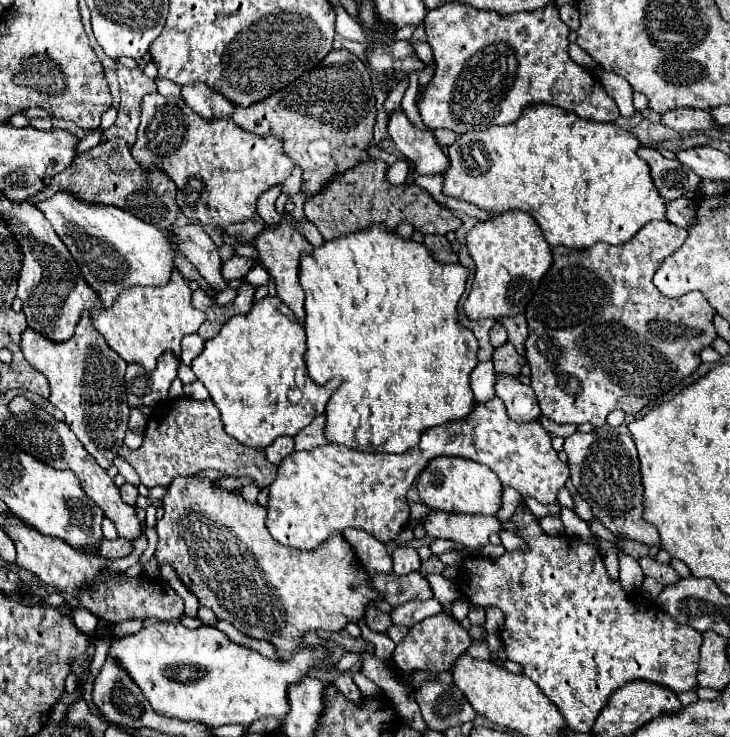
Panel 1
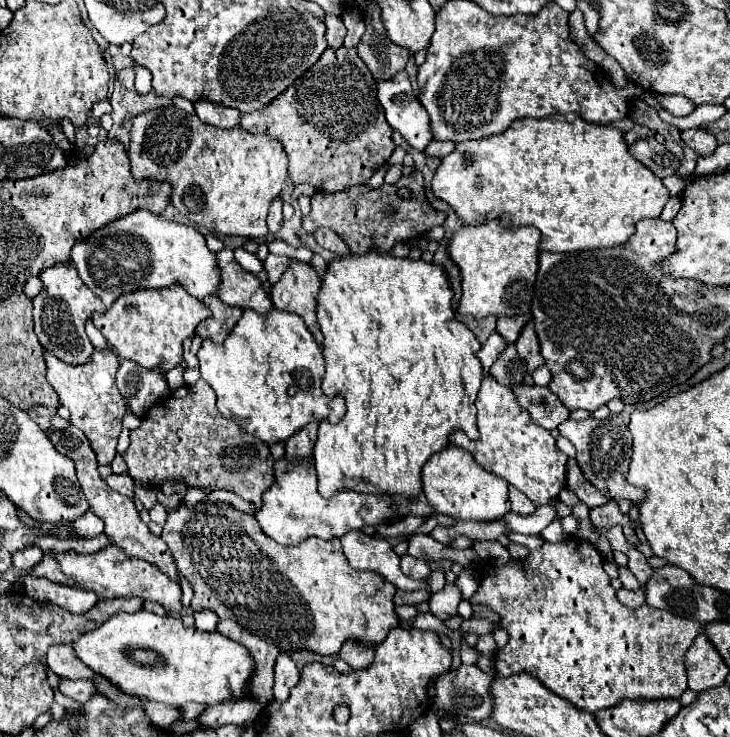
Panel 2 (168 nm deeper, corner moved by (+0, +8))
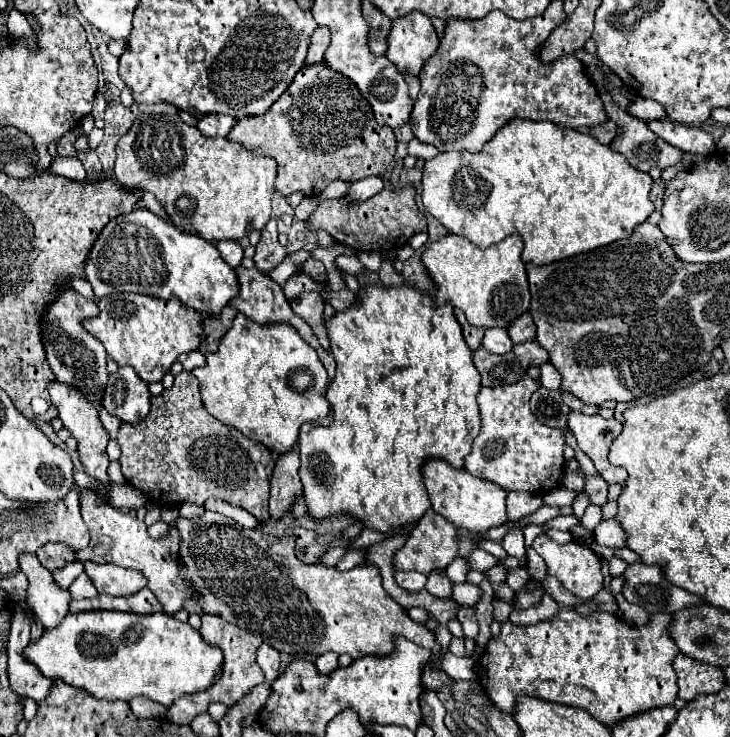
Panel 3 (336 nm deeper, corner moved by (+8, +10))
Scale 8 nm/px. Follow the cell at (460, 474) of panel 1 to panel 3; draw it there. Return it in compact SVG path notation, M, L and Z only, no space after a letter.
M434 457L424 461L420 473L430 495L432 509L456 527L468 529L472 533L482 533L506 523L506 495L504 489L500 489L500 485L474 477L464 467L456 469L448 461Z

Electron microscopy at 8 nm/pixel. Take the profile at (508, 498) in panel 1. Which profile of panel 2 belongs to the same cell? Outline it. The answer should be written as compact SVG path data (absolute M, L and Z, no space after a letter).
M510 487L510 501L512 501L512 513L516 515L532 515L536 505L520 491L516 491L516 487Z

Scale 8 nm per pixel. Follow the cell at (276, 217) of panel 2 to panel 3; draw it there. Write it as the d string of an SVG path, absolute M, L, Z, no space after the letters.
M272 217L266 227L262 229L262 237L256 245L256 255L254 255L254 263L256 269L266 273L270 269L274 269L282 259L286 257L284 247L278 241L278 231L276 231L276 219Z

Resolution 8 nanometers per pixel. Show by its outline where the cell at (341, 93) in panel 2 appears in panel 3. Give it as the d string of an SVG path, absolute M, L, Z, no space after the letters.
M324 61L304 65L300 73L296 73L292 85L280 95L280 99L266 113L236 121L236 125L228 133L228 139L244 143L244 147L256 155L276 159L278 163L276 191L280 191L282 195L302 191L306 197L316 197L334 179L348 179L354 183L370 175L384 175L386 167L390 165L396 153L394 131L388 127L378 129L372 107L360 95L358 87L346 75L330 69Z

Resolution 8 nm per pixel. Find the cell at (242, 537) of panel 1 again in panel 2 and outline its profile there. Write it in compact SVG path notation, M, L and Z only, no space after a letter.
M198 503L194 509L180 505L168 515L162 539L174 555L180 575L192 585L192 611L208 609L220 619L236 619L256 637L268 639L286 653L308 649L318 655L336 655L348 639L366 647L376 647L384 641L390 629L400 625L394 611L396 587L392 587L382 575L376 575L376 571L352 569L338 539L304 539L304 543L298 543L296 547L280 545L264 535L252 515L232 509L228 503L210 505L210 513L204 503Z

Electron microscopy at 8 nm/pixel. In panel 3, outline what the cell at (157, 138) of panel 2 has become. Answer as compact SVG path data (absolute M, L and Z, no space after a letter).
M166 105L162 113L140 113L132 127L120 137L116 147L114 177L122 185L140 187L154 193L176 227L200 235L206 241L246 237L252 229L262 229L270 219L270 201L274 193L276 161L272 157L258 157L244 145L226 137L206 137L196 127L184 123L172 105Z

